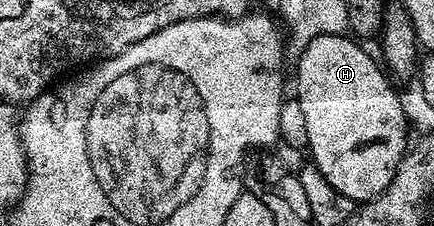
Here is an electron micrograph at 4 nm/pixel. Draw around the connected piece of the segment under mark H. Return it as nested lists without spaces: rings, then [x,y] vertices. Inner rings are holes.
[[[347,34],[342,35],[323,35],[322,37],[314,37],[314,41],[310,41],[310,45],[306,45],[306,49],[301,51],[296,63],[296,91],[300,104],[302,105],[302,114],[306,116],[306,133],[308,134],[307,150],[312,151],[311,162],[322,173],[322,177],[326,177],[326,181],[330,181],[330,185],[334,185],[334,189],[338,189],[338,193],[342,193],[346,197],[350,197],[357,204],[363,205],[369,199],[376,199],[386,189],[386,185],[390,185],[390,181],[394,181],[398,165],[404,159],[404,152],[410,146],[410,128],[406,117],[403,115],[402,105],[400,104],[400,96],[394,86],[393,80],[386,74],[385,68],[381,66],[377,60],[371,59],[363,52],[361,44],[355,38],[349,37]]]

